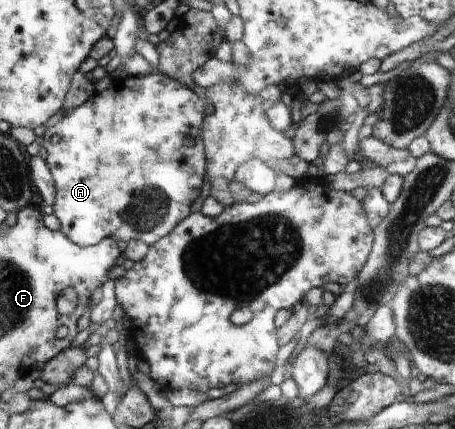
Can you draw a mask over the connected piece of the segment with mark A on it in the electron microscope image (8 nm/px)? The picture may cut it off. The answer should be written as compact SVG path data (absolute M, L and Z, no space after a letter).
M151 72L145 77L134 79L121 77L115 79L114 83L107 89L96 92L85 103L78 105L75 109L67 112L63 119L48 127L45 133L38 139L40 145L45 147L47 157L45 161L49 166L53 181L56 187L56 196L51 206L52 213L59 219L59 229L73 242L81 247L97 245L102 239L113 238L125 243L139 240L148 246L154 245L158 239L166 236L175 226L183 221L191 212L193 202L200 197L203 183L206 182L206 155L204 143L201 137L201 128L205 119L205 108L207 103L184 86L180 81L170 78L168 75L157 75Z

